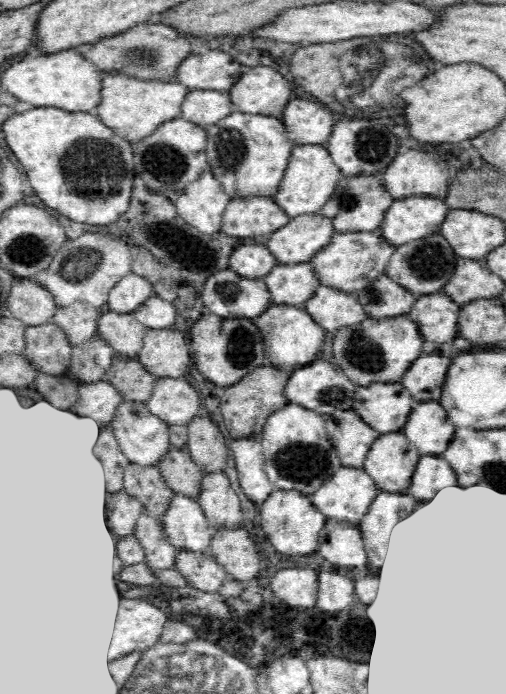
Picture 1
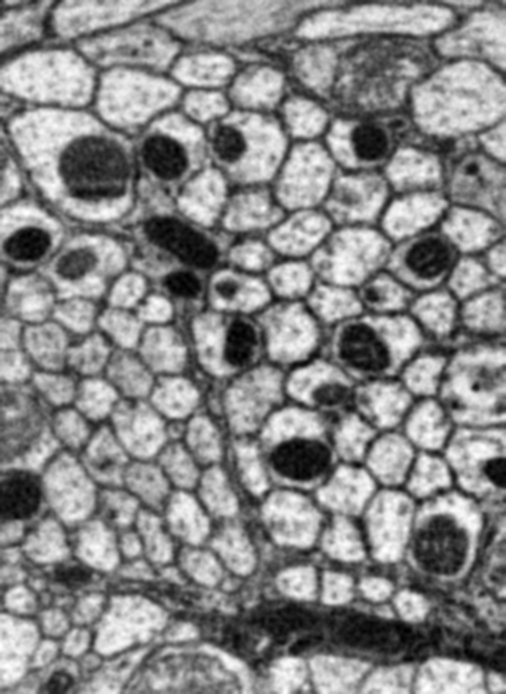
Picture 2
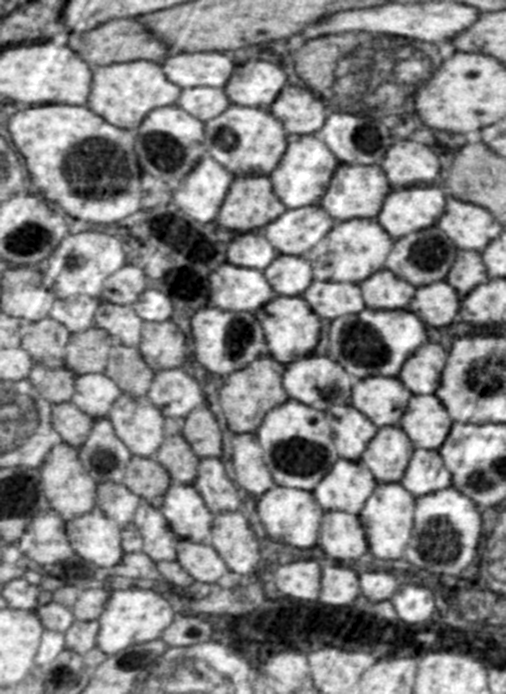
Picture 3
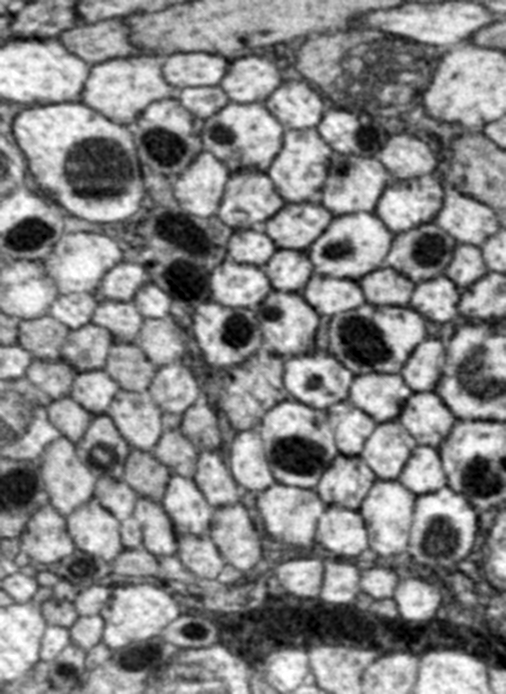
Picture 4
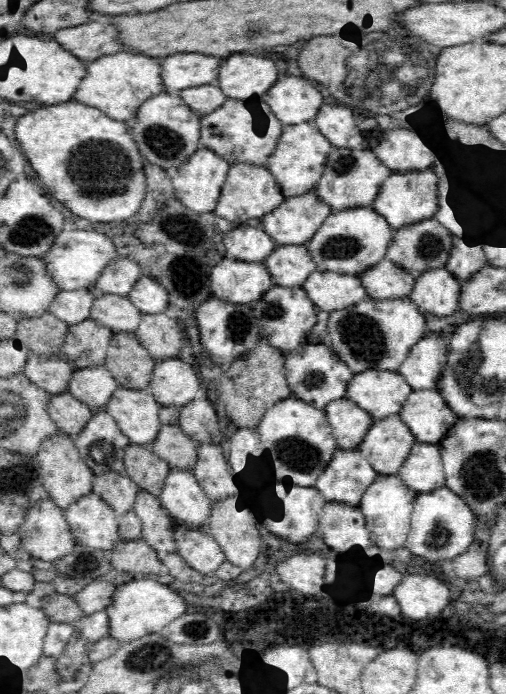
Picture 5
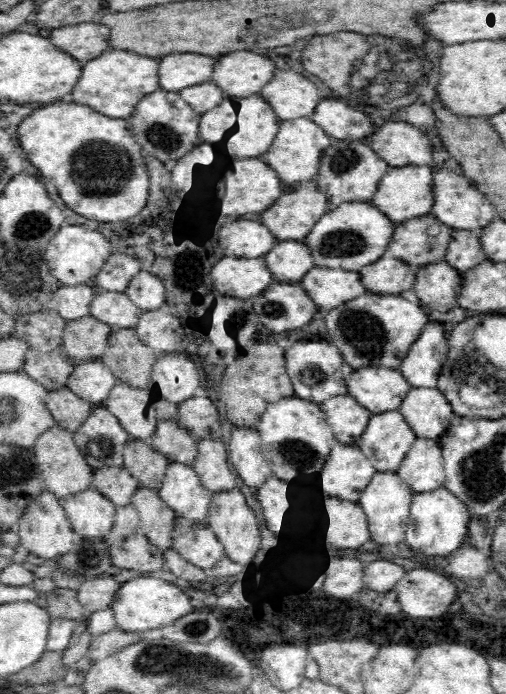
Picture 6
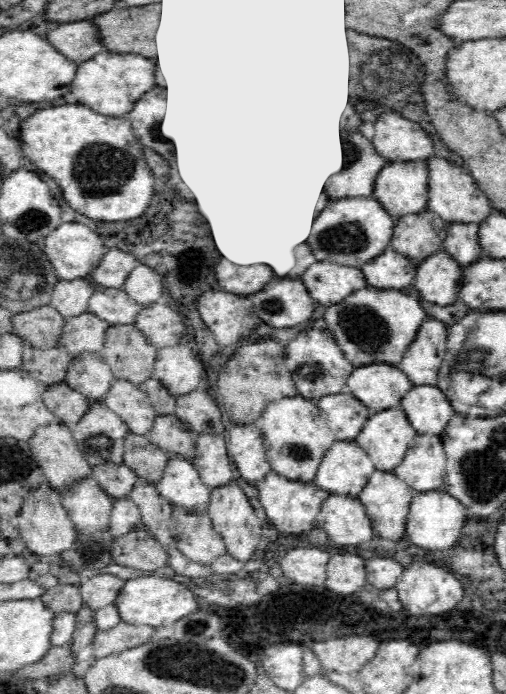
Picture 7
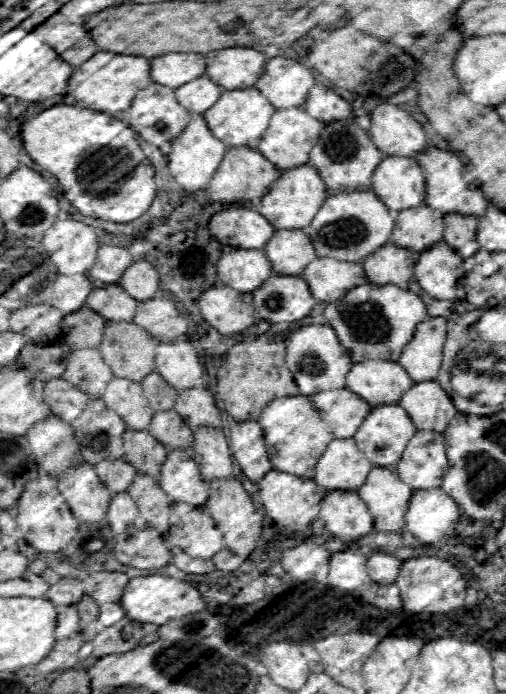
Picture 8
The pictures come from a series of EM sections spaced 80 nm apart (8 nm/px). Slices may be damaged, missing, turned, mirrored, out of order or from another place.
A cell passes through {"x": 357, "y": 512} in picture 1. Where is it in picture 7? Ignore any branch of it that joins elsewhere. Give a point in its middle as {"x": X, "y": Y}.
{"x": 345, "y": 470}

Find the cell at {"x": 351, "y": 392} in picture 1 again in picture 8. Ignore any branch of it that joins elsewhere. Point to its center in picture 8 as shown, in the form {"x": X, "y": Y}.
{"x": 315, "y": 356}

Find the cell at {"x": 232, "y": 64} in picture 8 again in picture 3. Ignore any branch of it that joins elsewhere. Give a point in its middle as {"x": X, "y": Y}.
{"x": 254, "y": 82}

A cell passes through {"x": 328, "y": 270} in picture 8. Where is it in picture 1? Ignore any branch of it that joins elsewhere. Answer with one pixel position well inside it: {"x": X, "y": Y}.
{"x": 330, "y": 307}

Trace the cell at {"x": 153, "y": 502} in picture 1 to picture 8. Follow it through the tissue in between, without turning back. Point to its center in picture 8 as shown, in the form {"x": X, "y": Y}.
{"x": 148, "y": 454}

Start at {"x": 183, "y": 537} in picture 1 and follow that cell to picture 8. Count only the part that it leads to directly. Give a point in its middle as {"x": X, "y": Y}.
{"x": 181, "y": 478}

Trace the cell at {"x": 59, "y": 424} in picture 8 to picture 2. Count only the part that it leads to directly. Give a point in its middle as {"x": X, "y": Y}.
{"x": 73, "y": 495}

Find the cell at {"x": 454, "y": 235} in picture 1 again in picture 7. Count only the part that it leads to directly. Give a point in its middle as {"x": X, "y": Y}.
{"x": 453, "y": 193}

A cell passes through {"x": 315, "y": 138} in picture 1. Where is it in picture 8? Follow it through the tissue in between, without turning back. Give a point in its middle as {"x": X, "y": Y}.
{"x": 285, "y": 82}

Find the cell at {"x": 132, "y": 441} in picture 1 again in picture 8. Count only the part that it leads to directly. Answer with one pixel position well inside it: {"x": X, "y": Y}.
{"x": 125, "y": 397}

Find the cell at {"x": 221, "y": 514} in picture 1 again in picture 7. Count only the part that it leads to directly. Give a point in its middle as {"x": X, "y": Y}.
{"x": 213, "y": 461}

